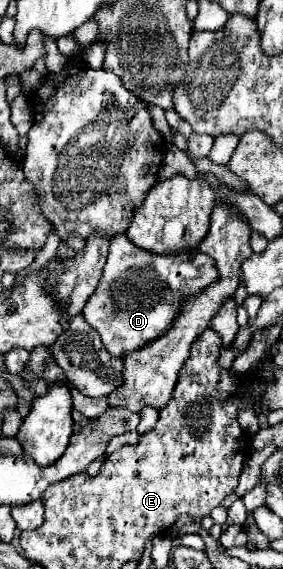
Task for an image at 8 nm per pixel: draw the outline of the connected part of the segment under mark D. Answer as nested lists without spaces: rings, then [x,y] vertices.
[[[119,234],[111,238],[103,276],[95,292],[89,296],[83,308],[83,316],[99,332],[103,346],[111,356],[125,356],[127,352],[143,348],[145,344],[155,340],[155,336],[159,338],[161,334],[165,334],[177,314],[179,300],[203,290],[213,280],[217,280],[215,264],[197,248],[169,256],[153,254],[131,244],[125,234]]]

